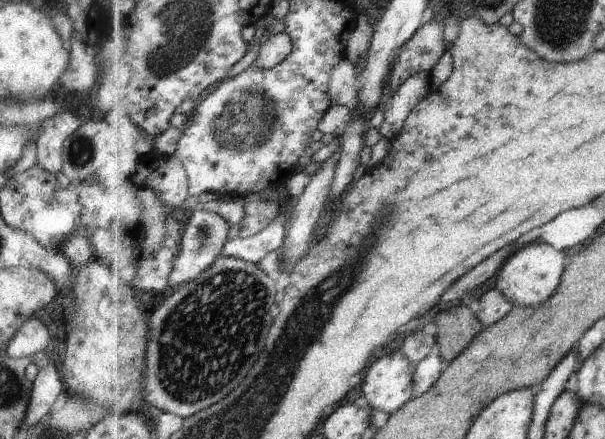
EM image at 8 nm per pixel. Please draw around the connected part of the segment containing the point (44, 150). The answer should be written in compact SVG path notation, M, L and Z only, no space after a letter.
M64 110L42 121L36 135L36 165L53 175L61 171L63 140L80 124L77 116Z

